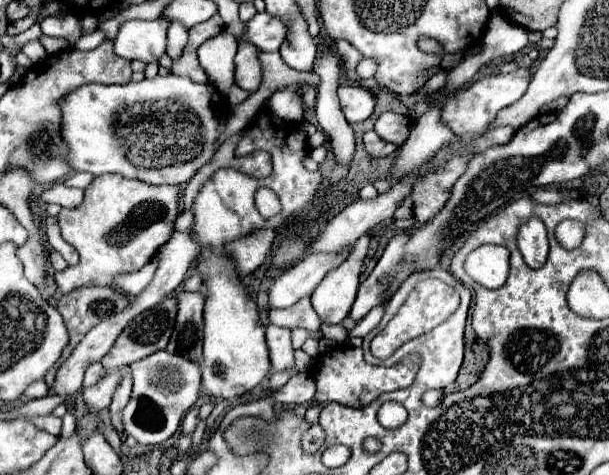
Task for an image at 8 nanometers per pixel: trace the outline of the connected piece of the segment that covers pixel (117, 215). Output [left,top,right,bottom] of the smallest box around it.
[47,174,179,308]

